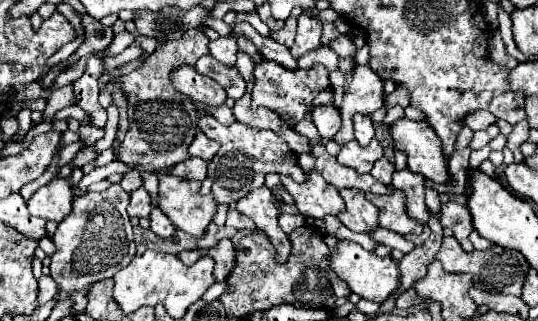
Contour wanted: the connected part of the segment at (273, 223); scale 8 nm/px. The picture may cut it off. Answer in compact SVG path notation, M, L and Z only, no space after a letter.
M262 186L262 188L248 192L244 198L240 198L236 202L236 208L238 208L238 212L252 218L254 224L260 230L264 230L264 234L272 240L272 244L278 252L278 262L286 262L286 258L290 254L290 242L288 242L288 236L282 232L282 228L278 224L280 212L274 204L270 188Z

